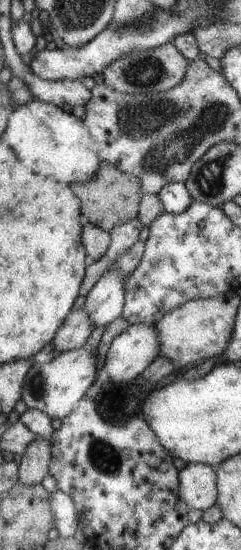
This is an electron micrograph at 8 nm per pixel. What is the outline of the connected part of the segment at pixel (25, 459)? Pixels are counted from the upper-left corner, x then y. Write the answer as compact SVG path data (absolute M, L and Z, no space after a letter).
M37 435L33 442L29 442L18 465L18 480L29 486L40 484L41 480L49 475L51 450L50 441L42 436Z

